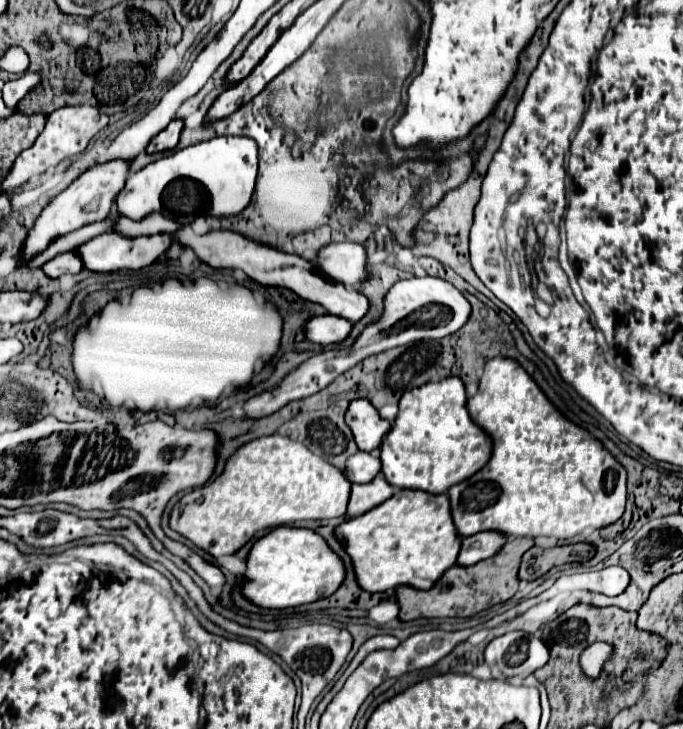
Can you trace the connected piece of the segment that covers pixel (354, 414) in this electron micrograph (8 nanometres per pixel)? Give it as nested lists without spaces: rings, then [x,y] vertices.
[[[368,399],[352,401],[346,413],[346,421],[354,431],[354,439],[360,451],[368,451],[368,453],[380,447],[384,435],[392,427],[386,419],[380,417],[378,409],[374,409],[374,405],[370,405]]]

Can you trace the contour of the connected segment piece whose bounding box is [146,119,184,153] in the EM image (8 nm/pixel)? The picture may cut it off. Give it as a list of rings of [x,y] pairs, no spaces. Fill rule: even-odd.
[[[172,119],[172,123],[150,141],[150,145],[146,147],[146,151],[148,153],[160,153],[160,151],[174,149],[178,145],[178,137],[180,137],[182,127],[184,127],[182,119]]]

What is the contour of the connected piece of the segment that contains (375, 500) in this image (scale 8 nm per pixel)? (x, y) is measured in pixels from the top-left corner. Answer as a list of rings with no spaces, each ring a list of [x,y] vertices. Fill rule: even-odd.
[[[376,475],[370,483],[352,485],[352,495],[348,503],[348,517],[364,515],[366,511],[378,507],[386,499],[394,495],[394,487],[386,481],[386,477]]]

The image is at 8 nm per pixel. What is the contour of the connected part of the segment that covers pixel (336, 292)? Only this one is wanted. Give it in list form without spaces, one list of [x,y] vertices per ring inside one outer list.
[[[184,227],[180,233],[174,233],[174,237],[180,239],[182,245],[196,251],[198,259],[212,265],[212,267],[230,267],[230,269],[242,269],[246,275],[250,275],[254,281],[262,285],[280,285],[288,287],[294,293],[298,293],[302,299],[320,303],[328,313],[344,317],[348,321],[358,321],[368,311],[368,299],[358,293],[356,289],[346,289],[342,283],[326,277],[318,267],[298,255],[290,255],[284,251],[278,251],[274,247],[268,247],[264,243],[252,241],[244,235],[232,233],[232,231],[212,231],[206,235],[196,235],[190,227]]]

